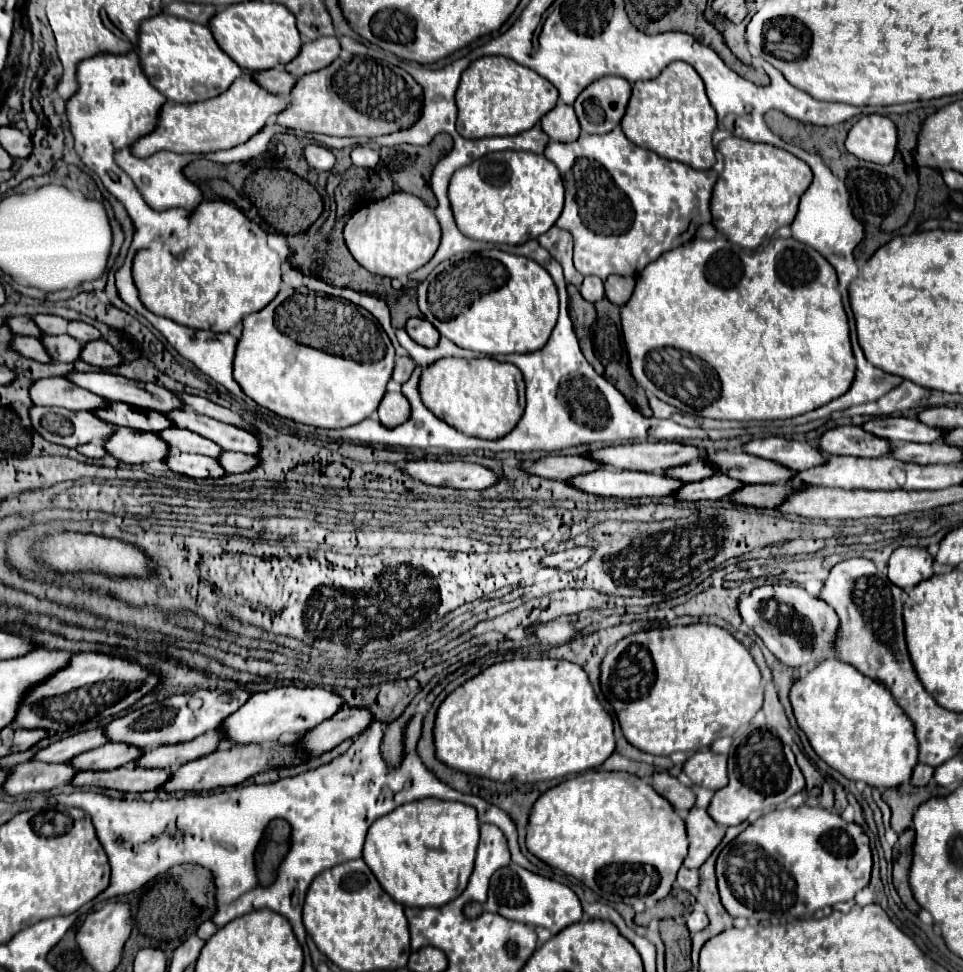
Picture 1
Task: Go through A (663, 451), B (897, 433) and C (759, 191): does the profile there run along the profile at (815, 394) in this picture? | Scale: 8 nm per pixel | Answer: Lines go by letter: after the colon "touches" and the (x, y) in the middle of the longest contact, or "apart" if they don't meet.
A: apart
B: apart
C: touches (739, 245)

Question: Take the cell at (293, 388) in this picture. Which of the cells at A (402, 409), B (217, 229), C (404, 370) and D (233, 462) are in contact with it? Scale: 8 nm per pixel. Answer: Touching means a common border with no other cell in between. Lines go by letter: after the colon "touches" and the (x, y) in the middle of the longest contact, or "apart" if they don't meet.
A: touches (384, 395)
B: touches (260, 309)
C: touches (394, 367)
D: apart

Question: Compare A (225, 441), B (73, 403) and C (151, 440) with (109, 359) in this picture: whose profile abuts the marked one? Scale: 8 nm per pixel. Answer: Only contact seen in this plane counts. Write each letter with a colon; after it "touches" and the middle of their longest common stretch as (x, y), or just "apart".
A: apart
B: apart
C: apart

